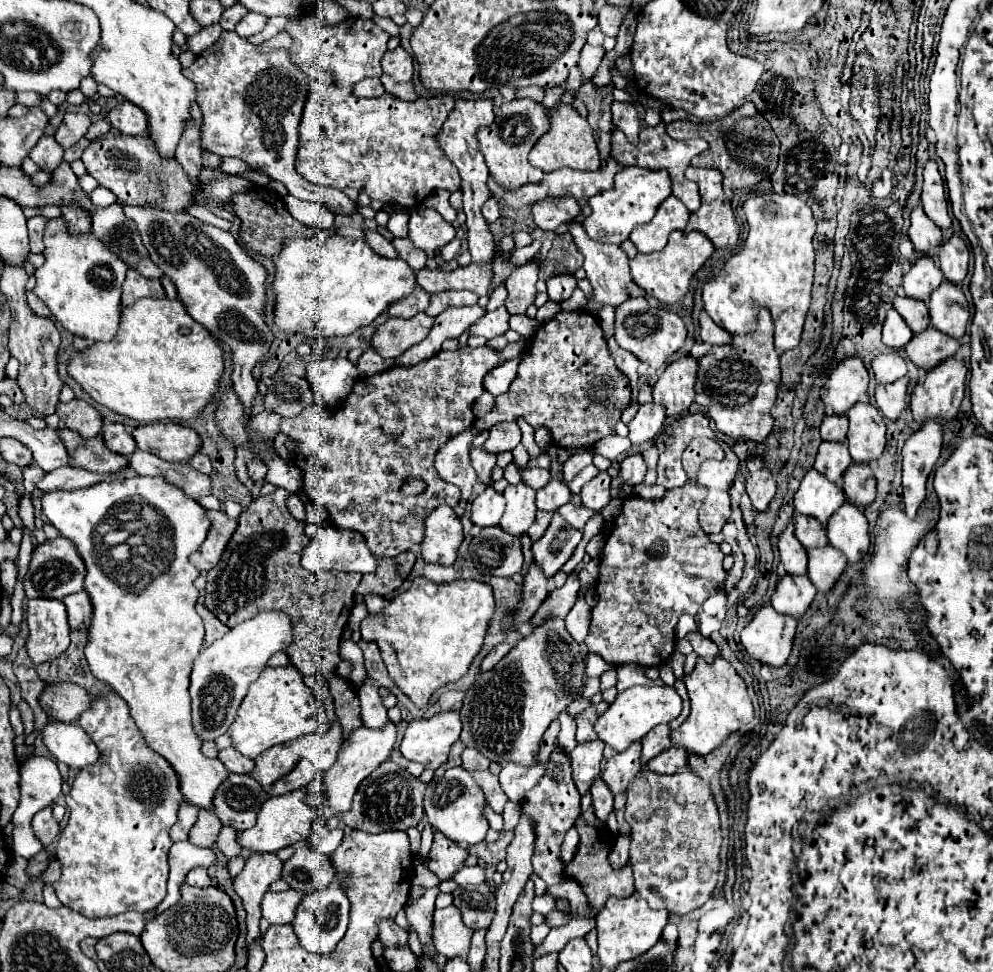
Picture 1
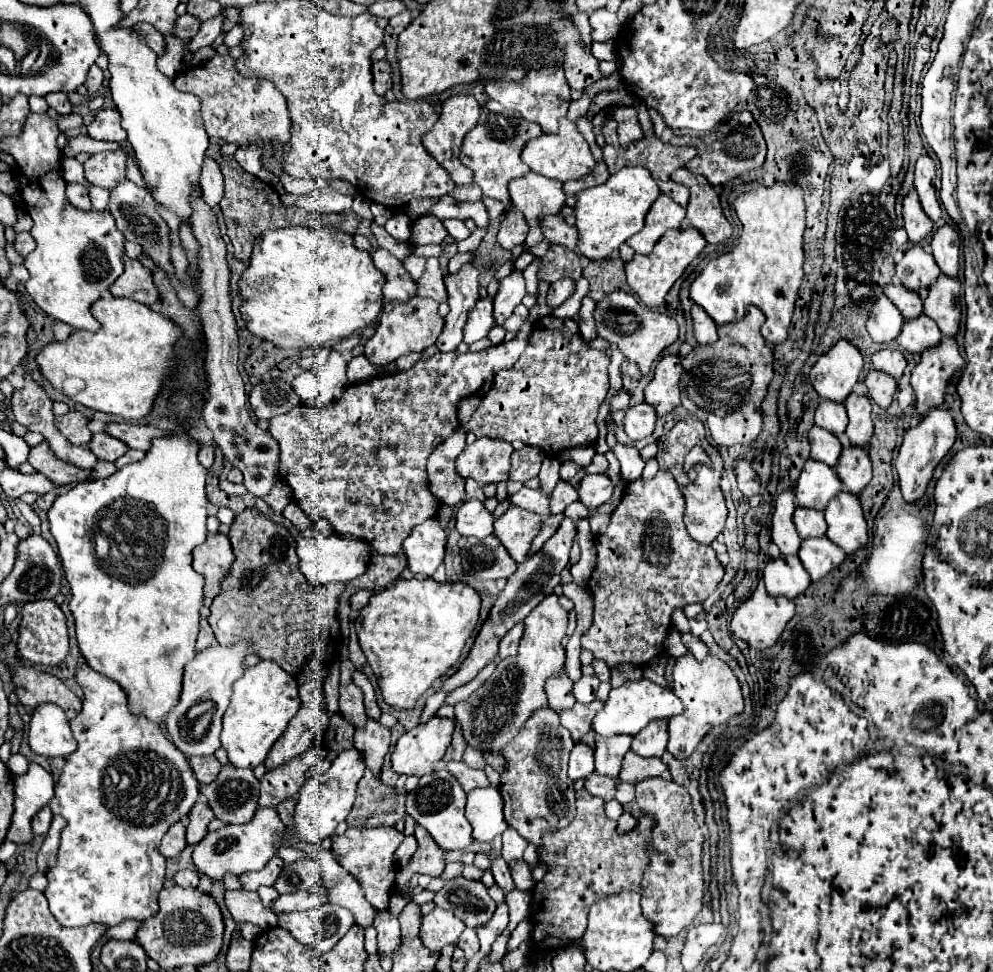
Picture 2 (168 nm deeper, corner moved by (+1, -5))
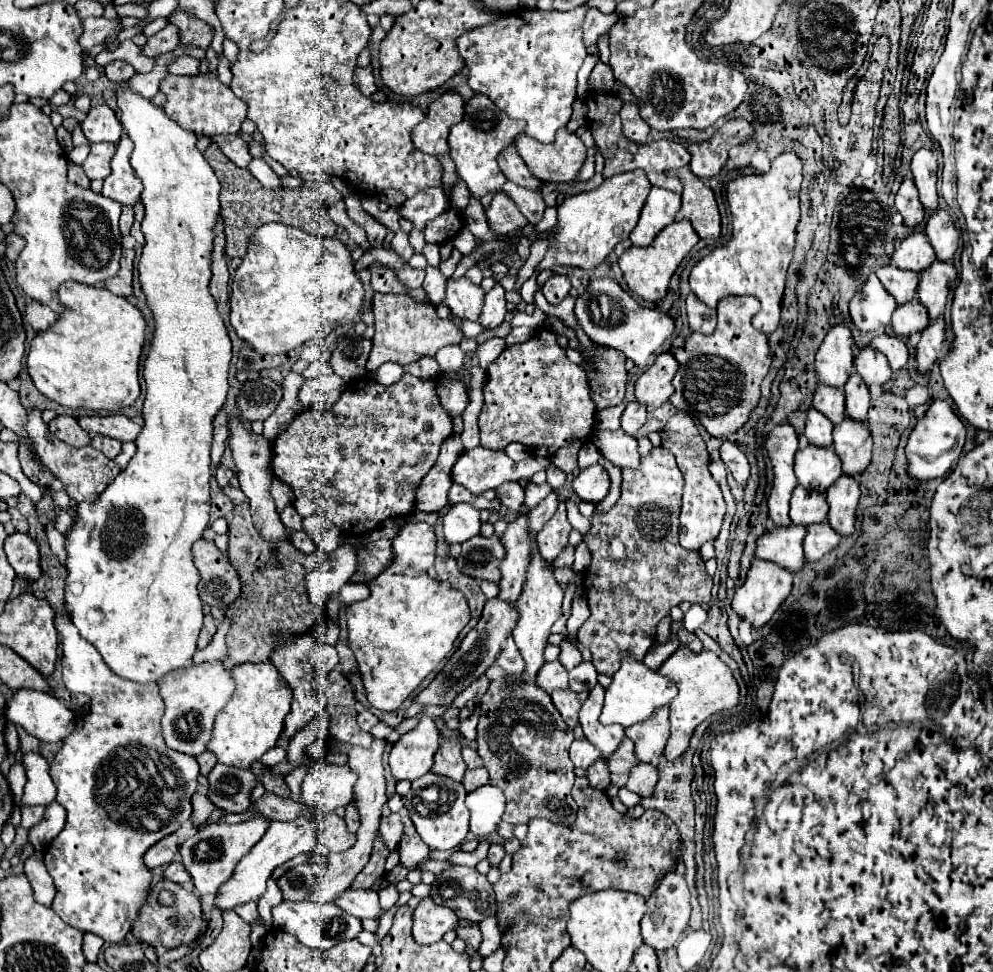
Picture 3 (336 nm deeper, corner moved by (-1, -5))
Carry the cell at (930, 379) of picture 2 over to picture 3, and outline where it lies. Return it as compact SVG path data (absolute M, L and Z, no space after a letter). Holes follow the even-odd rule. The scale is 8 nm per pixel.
M945 320L931 322L929 330L923 330L921 342L917 344L917 370L927 372L939 362L939 352L943 352L945 344Z

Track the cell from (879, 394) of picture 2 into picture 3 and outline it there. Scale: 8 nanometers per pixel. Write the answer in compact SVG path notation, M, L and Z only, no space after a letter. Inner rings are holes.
M865 346L857 352L855 372L863 378L867 386L885 386L893 376L887 358L883 358L883 354L873 350L871 346Z

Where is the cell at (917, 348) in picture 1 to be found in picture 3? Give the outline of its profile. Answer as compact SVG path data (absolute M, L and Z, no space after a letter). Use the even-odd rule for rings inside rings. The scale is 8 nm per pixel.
M915 298L903 306L897 306L895 318L891 320L891 328L897 336L907 338L913 332L923 332L931 324L927 310L923 310L921 302Z

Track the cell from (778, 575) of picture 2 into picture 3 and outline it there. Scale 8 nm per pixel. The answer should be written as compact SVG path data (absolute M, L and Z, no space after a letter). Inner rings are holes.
M791 524L787 530L775 528L773 532L767 532L757 540L757 558L775 562L777 566L789 570L791 574L797 574L805 566L803 556L803 538L805 528Z

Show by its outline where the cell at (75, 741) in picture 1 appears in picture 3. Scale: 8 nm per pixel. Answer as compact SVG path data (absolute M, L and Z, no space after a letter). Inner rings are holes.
M17 690L13 698L7 702L5 714L7 714L7 720L23 726L27 734L47 744L63 742L73 732L73 726L75 726L75 714L61 700L37 690Z

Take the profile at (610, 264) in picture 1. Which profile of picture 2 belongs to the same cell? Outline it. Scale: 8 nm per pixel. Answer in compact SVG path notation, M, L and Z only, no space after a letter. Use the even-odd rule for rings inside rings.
M549 214L549 218L545 218L545 222L541 222L541 230L551 244L563 244L563 246L569 246L571 250L575 250L577 228L569 226L561 216Z

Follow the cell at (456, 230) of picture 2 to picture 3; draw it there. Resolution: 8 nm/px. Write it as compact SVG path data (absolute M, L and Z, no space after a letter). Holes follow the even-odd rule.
M463 228L463 230L453 238L453 246L455 246L461 254L469 254L469 252L475 250L477 240L475 240L475 236L473 236L467 228Z

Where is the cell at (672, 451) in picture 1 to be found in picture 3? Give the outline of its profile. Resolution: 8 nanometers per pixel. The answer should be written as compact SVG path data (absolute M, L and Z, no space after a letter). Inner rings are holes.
M677 412L665 424L665 428L659 434L661 434L661 446L665 450L669 450L677 458L679 470L683 472L683 478L685 478L683 506L681 506L679 544L685 550L699 550L703 542L709 542L709 540L715 540L717 538L717 534L721 530L723 514L727 510L727 504L725 504L723 494L721 494L721 488L713 480L713 476L709 472L709 462L711 460L709 460L709 452L707 452L705 440L701 438L695 420L687 412Z

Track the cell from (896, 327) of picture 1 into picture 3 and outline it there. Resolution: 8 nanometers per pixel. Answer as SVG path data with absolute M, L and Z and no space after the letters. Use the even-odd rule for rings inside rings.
M875 274L859 288L853 302L849 304L851 320L861 332L887 332L891 318L897 310L895 298L883 288Z

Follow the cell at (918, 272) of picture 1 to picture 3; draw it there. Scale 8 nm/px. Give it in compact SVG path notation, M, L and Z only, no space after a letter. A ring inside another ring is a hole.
M913 232L909 238L901 240L891 258L897 268L917 274L927 270L937 260L933 246L927 242L927 236L923 232Z

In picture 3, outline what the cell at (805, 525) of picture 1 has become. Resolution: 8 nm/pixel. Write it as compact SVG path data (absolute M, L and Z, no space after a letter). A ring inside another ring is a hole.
M801 486L793 490L793 498L791 498L791 522L793 524L807 528L811 524L825 522L827 512L829 512L829 506L825 502L825 496L807 494L807 490L803 490Z

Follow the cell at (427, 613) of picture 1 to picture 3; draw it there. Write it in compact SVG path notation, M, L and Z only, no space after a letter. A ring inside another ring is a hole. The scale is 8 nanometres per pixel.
M409 522L403 526L405 534L399 542L399 562L387 568L371 586L371 598L355 602L347 608L349 646L355 652L359 672L367 690L369 702L377 710L397 710L411 696L413 690L437 668L455 648L459 632L469 624L469 604L461 590L445 588L439 580L429 578L427 572L435 562L437 536L427 522Z

